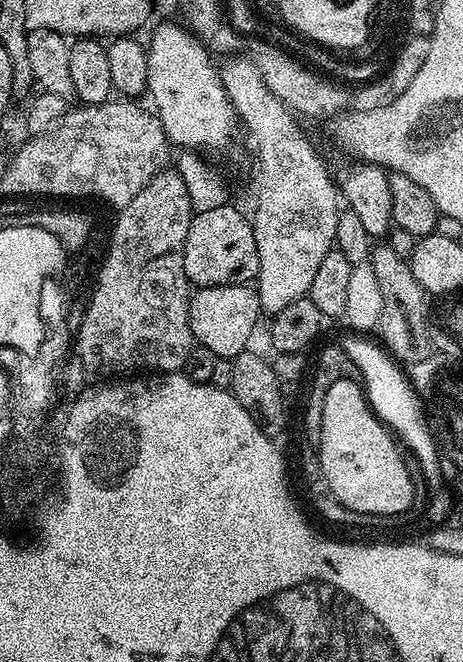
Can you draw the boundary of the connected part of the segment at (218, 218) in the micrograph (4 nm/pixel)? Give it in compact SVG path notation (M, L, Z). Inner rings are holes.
M225 202L212 210L202 210L195 213L184 243L184 269L186 270L189 285L196 288L230 286L231 284L251 285L258 274L258 242L254 242L251 219L245 213L243 216L232 205L232 202Z

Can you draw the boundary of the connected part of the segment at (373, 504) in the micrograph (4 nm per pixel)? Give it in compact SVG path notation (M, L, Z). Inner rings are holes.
M355 380L329 383L321 404L321 474L341 509L366 515L401 515L411 506L412 488L393 433L378 419Z

